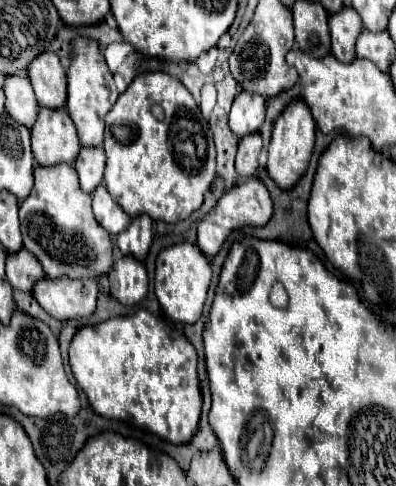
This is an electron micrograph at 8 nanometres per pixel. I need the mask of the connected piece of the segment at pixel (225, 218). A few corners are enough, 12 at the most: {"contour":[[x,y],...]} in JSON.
{"contour":[[261,179],[227,191],[197,225],[197,245],[215,257],[233,229],[265,225],[273,201]]}

